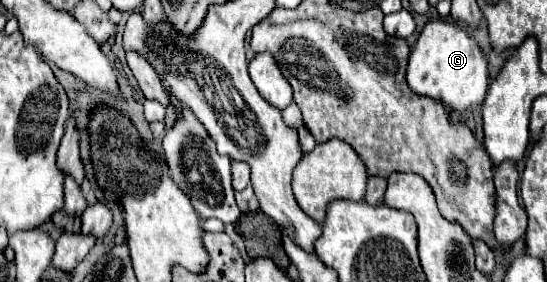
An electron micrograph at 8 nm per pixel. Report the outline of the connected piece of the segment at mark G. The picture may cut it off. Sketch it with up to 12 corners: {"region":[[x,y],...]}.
{"region":[[432,19],[410,53],[414,93],[466,111],[488,63],[458,23]]}

